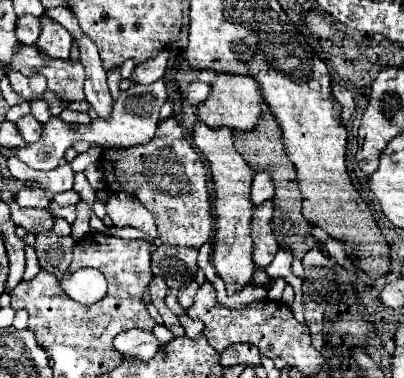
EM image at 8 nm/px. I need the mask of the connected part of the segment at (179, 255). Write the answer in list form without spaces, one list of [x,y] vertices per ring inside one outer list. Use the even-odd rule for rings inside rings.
[[[161,245],[151,253],[151,271],[155,277],[161,277],[167,287],[181,289],[195,281],[197,249]]]

